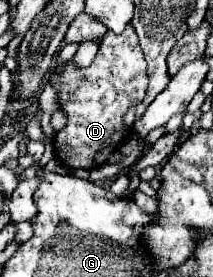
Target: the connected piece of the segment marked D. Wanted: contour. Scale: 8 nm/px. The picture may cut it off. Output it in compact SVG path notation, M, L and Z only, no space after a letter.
M128 25L122 35L108 31L100 41L100 49L90 67L76 69L70 61L64 67L64 73L50 77L50 83L56 87L60 109L68 117L68 125L54 137L58 161L70 169L88 171L104 165L132 135L132 129L124 123L124 115L144 99L148 87L146 61L132 25Z

